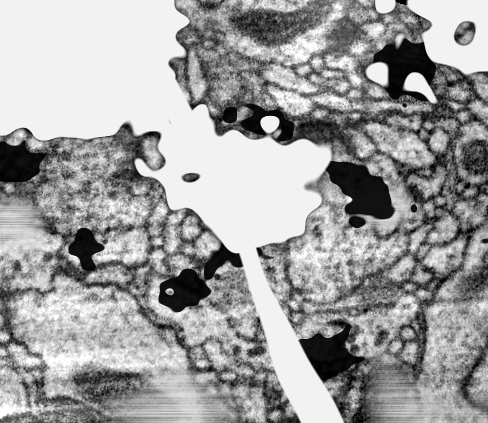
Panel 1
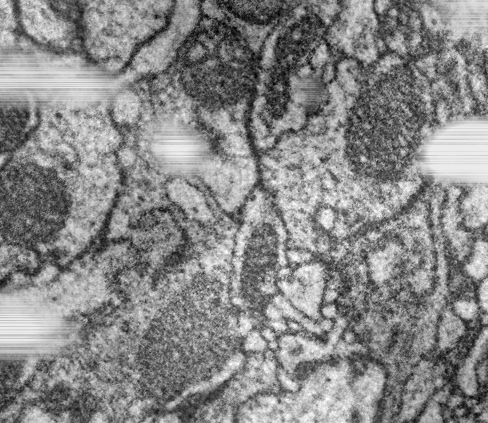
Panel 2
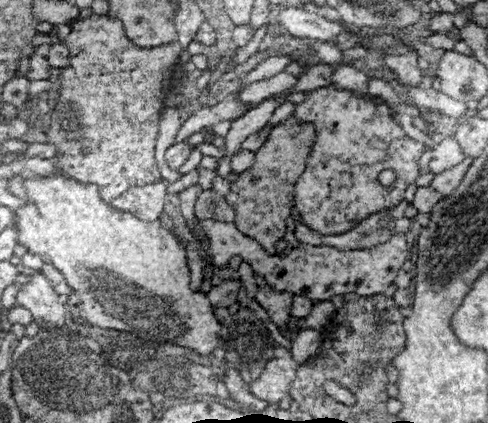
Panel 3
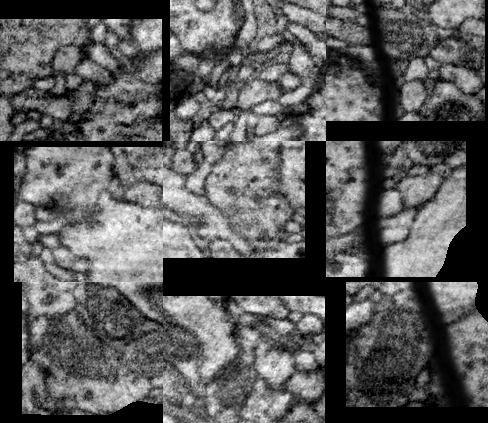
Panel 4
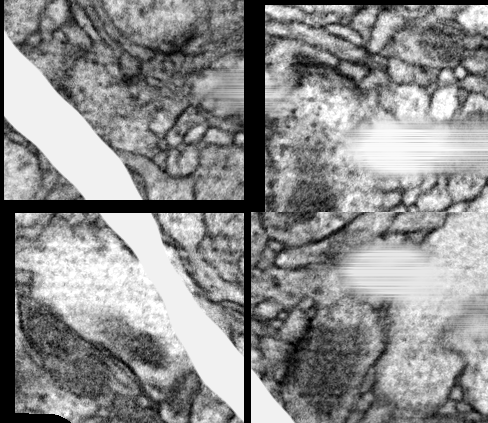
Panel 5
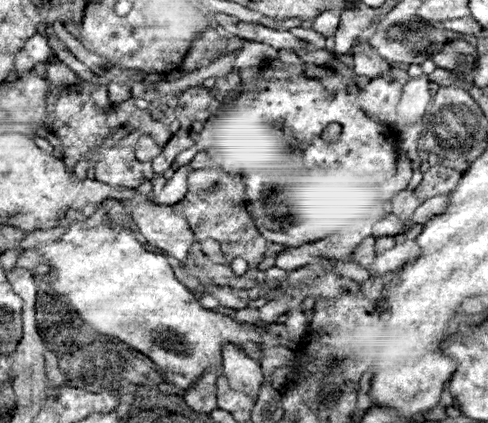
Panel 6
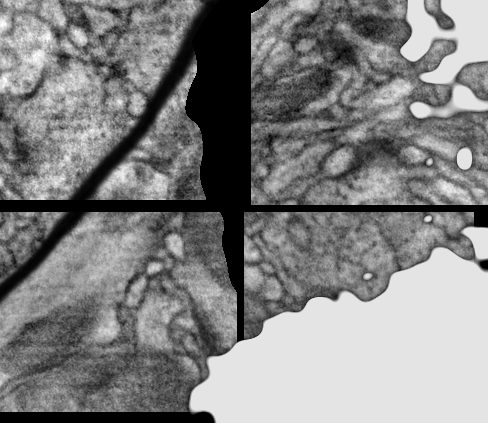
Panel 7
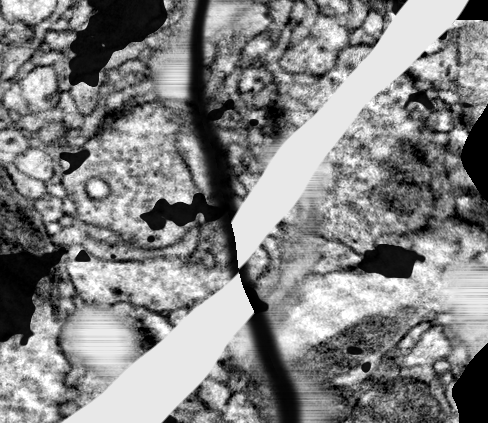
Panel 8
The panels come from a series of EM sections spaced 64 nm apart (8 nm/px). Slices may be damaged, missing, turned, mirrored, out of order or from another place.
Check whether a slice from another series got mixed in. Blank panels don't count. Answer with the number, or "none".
2

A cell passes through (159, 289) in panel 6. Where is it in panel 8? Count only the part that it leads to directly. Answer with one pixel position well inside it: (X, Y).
(336, 329)

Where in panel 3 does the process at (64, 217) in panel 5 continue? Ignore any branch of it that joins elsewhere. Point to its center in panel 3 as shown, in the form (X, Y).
(147, 202)

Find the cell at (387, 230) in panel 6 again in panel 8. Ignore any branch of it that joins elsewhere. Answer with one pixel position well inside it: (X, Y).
(33, 189)

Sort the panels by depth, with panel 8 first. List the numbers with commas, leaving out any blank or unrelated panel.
8, 3, 7, 1, 4, 5, 6

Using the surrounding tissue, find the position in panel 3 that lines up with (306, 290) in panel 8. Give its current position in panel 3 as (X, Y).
(159, 238)

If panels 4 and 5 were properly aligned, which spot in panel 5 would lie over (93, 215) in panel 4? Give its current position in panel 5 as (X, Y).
(28, 230)

